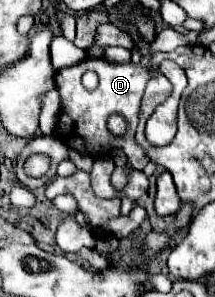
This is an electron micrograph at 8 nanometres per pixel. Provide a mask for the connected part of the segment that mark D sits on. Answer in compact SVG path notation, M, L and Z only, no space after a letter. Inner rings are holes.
M86 58L80 64L74 64L70 68L62 68L56 72L56 86L60 92L60 114L56 122L56 134L60 140L64 140L70 148L80 150L80 154L90 154L90 156L110 156L112 150L122 150L128 164L134 170L144 170L144 166L150 162L148 154L138 146L134 134L138 126L138 108L140 108L140 98L144 94L146 82L154 76L152 68L146 68L142 64L114 64L104 58ZM94 70L100 78L100 84L96 90L86 90L82 86L82 74ZM110 114L122 114L128 120L128 130L122 138L116 138L108 132L106 122Z

